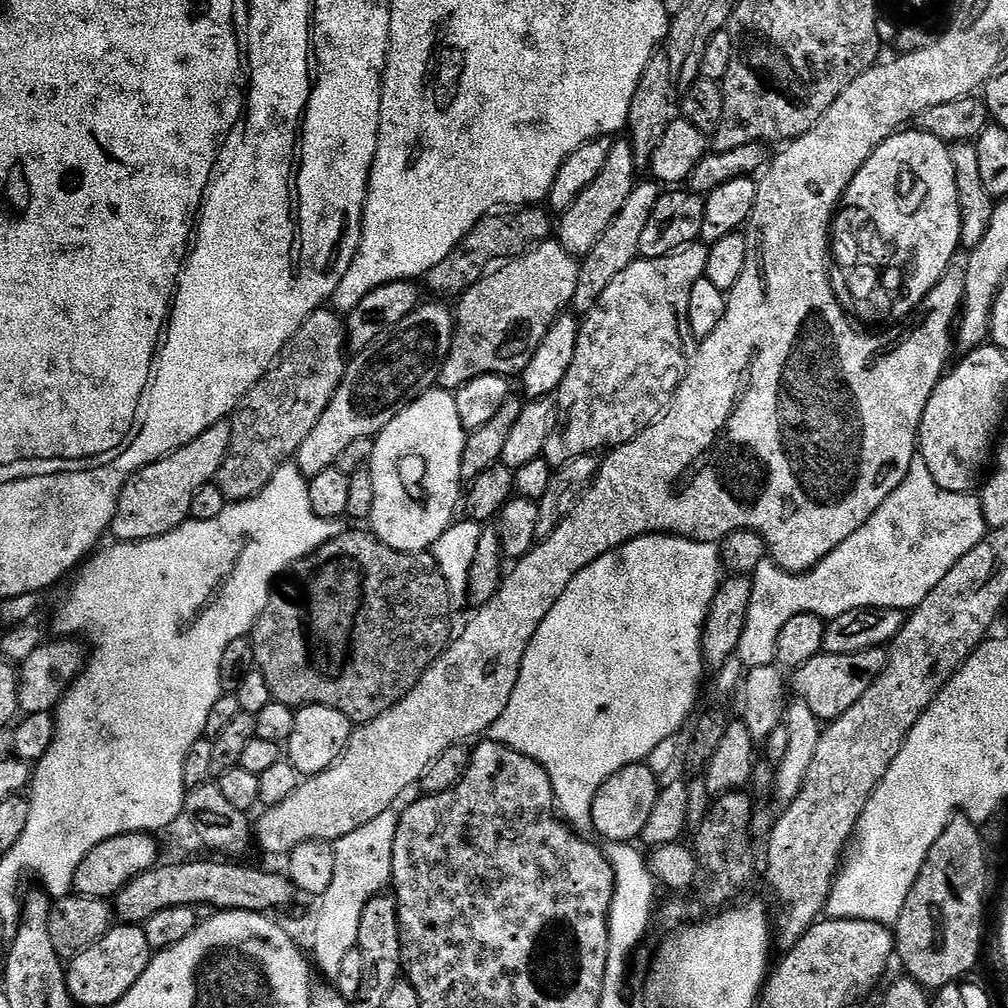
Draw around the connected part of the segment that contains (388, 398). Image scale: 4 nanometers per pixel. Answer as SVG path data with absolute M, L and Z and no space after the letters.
M421 303L420 307L414 310L414 314L410 314L406 318L402 318L402 322L398 322L398 326L392 329L387 339L381 338L374 341L369 348L355 353L347 361L344 377L330 406L326 406L318 426L314 426L314 430L310 430L310 434L306 434L306 442L302 442L302 446L296 451L294 463L299 466L303 476L311 478L322 474L322 470L333 467L336 459L342 454L342 450L346 450L346 446L350 446L350 442L354 442L358 438L371 440L379 436L380 431L386 426L390 426L390 422L394 422L396 415L406 405L413 404L422 394L437 387L440 371L450 354L450 346L456 333L456 321L453 309L447 303L431 303Z

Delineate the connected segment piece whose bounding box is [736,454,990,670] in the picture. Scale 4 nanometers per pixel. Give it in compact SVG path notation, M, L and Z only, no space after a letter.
M917 454L898 490L894 490L842 546L826 554L811 571L784 572L770 558L758 564L750 578L750 607L737 659L748 670L773 665L778 632L797 614L813 613L829 620L859 608L904 610L921 604L926 594L930 594L989 531L979 499L966 492L942 490L942 486L934 482L926 462Z

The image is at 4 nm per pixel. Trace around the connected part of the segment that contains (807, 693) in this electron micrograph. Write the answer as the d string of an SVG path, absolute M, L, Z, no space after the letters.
M883 647L850 654L821 654L795 669L793 676L796 677L791 678L790 684L793 689L796 687L800 695L797 696L799 703L810 706L822 722L831 722L846 714L846 710L850 710L850 706L854 706L854 702L858 702L870 686L874 686L874 682L884 673L887 661L888 654Z

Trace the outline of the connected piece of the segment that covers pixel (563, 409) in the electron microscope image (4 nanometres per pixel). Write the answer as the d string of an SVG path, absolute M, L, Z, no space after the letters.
M703 242L688 244L662 258L635 260L598 298L594 310L583 317L578 334L574 362L562 378L560 391L554 399L562 423L546 442L543 459L553 470L562 468L579 456L603 453L621 448L651 428L672 405L678 386L684 381L690 363L690 289L694 282L704 279L709 245Z

